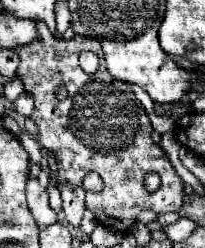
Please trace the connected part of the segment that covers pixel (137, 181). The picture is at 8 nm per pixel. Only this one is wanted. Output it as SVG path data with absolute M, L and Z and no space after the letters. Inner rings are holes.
M38 22L38 38L32 44L16 48L16 52L20 56L18 74L22 76L26 92L34 98L34 112L30 116L38 126L38 134L34 138L42 148L54 152L58 160L58 182L64 184L68 182L68 176L86 176L88 172L98 172L104 180L102 192L86 192L86 208L94 212L102 226L126 232L142 210L154 210L156 214L180 210L184 198L182 180L164 150L154 144L154 128L144 106L130 90L126 90L124 84L110 78L104 68L98 40L82 34L76 34L70 40L60 40L54 38L44 22ZM82 50L98 54L98 72L86 74L80 68ZM58 88L68 90L64 100L58 100ZM150 172L156 172L162 180L156 192L148 192L144 186L146 174Z

